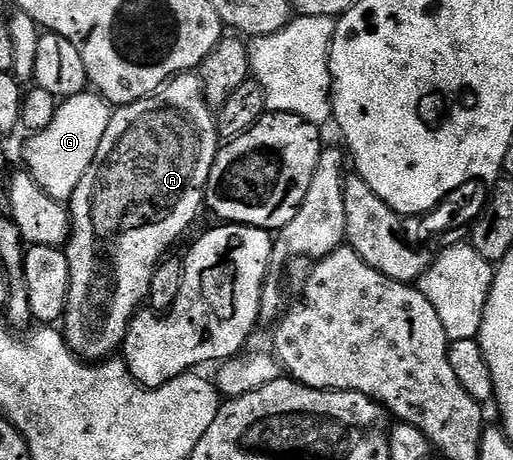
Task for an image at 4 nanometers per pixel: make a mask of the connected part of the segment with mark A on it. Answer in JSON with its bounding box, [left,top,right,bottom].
[62,72,222,363]

